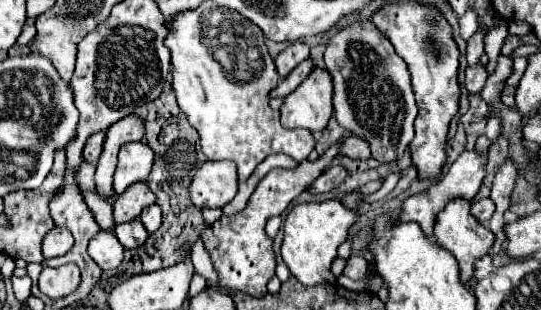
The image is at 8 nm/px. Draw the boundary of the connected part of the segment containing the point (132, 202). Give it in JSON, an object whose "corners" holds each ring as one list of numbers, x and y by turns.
{"corners":[[136,183,126,189,124,195,120,195,114,201,114,221,116,223,128,223,136,217,140,217,142,209,154,203,154,193,148,189,146,183]]}

